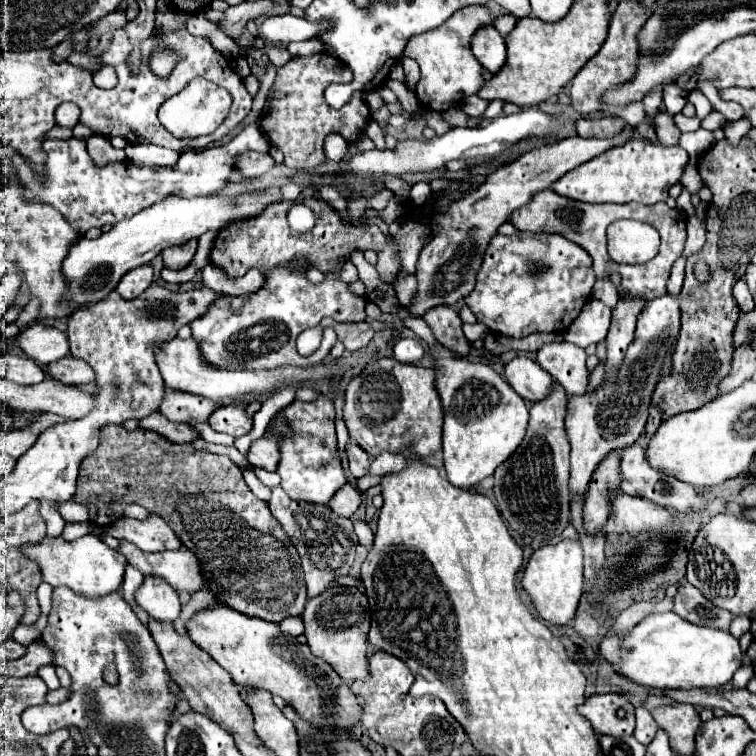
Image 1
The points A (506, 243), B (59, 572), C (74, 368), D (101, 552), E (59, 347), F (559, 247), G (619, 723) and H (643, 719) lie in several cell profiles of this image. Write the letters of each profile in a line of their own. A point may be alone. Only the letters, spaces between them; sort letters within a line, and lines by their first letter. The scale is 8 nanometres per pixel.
A F
B D
C
E
G
H

